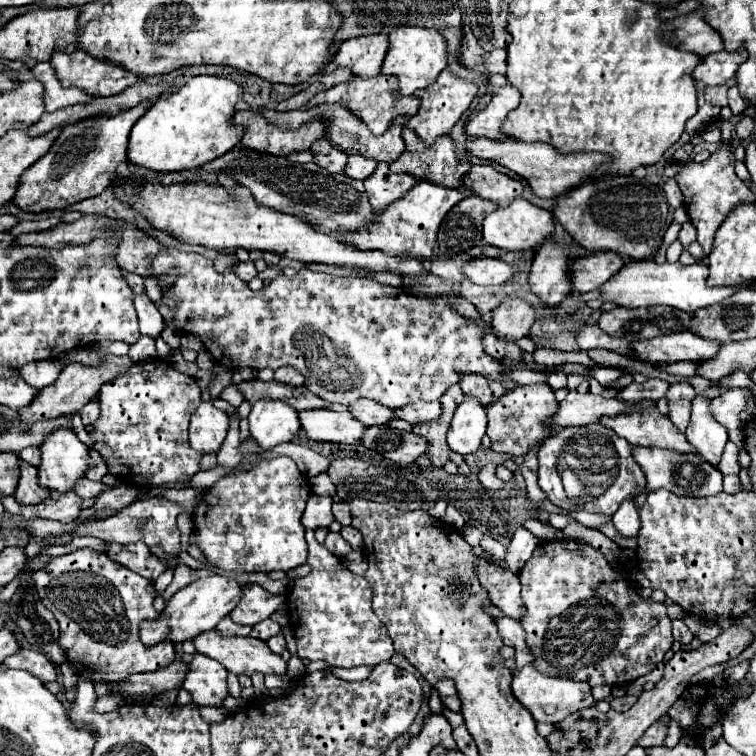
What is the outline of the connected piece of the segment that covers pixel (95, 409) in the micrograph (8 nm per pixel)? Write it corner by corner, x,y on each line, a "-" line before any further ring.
91,399
91,401
81,409
83,425
93,425
97,417
99,417
99,399

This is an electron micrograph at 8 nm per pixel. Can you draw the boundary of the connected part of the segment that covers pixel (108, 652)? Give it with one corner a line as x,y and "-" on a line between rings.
85,547
71,551
67,555
51,557
43,569
33,571
33,583
43,605
59,621
61,627
59,645
65,649
67,659
81,677
91,681
123,681
131,673
163,669
175,661
173,643
161,641
159,645
147,647
139,639
139,625
143,621
159,619
159,613
153,609
153,599
155,599
153,583
129,569
123,569
121,565
115,565
115,561
111,561
105,553

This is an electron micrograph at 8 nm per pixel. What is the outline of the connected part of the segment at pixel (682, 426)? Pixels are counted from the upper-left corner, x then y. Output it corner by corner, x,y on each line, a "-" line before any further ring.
687,381
673,383
669,387
669,391
667,391
667,399
669,399
669,419
675,423
675,427
679,431
685,431
687,429
693,397
695,397
695,389

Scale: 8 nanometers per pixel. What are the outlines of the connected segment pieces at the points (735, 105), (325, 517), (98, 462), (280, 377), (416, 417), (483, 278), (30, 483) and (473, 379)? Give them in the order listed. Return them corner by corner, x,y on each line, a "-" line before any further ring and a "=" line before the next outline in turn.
737,85
729,87
729,107
731,107
733,115
743,113
743,109
747,107
747,99
743,99
743,97
741,97
741,93
739,93
739,87
737,87
=
311,495
303,513
303,525
309,529
319,529
319,527
329,527
335,517
331,513
331,497
319,497
319,495
=
91,451
89,455
91,455
91,467
85,471
85,477
91,481
101,481
101,477
107,473
107,465
97,451
=
281,367
281,369
277,369
275,371
275,379
277,381
283,381
283,383
289,381
291,385
303,385
305,383
303,375
295,367
=
415,401
415,403
409,403
409,405
401,407
395,415
399,419
405,419
407,423
415,425
415,423
423,423
423,421
433,421
435,417
439,417
441,409
443,407
441,407
439,401
435,401
435,403
431,403
431,401
=
477,257
463,267
463,273
477,285
503,285
515,277
515,267
503,259
=
23,459
19,461
19,467
21,467
21,477
19,477
19,483
17,483
17,489
15,489
15,499
21,505
37,505
43,499
47,499
49,489
39,487
37,469
=
463,373
459,385
461,385
465,395
477,397
481,401
481,405
489,405
491,403
493,393
491,393
491,389
487,385
487,379
483,375
479,375
479,373

